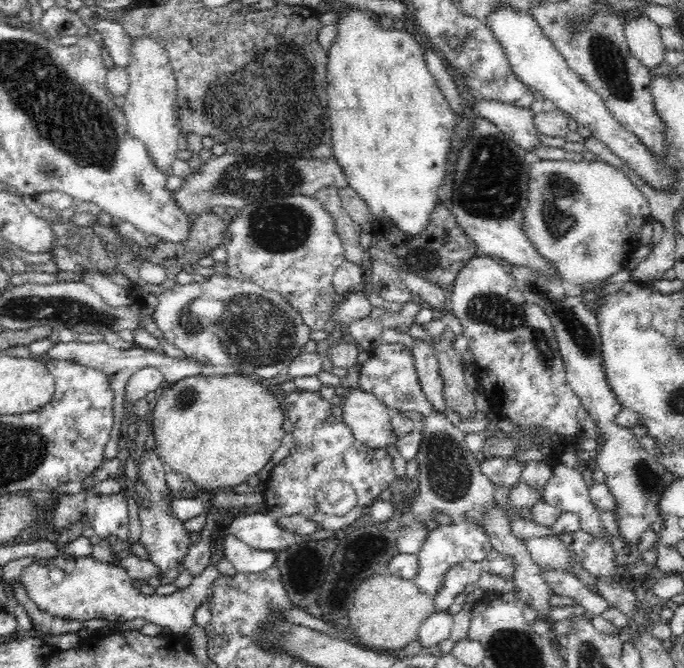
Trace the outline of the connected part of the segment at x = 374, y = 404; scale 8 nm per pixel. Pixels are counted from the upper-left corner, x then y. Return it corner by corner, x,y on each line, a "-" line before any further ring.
351,388
344,398
341,416
356,440
372,450
395,445
399,437
393,432
390,409
379,398
359,388

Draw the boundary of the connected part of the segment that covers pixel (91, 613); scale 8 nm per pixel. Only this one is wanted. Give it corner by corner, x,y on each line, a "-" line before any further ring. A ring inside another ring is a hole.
60,554
52,558
35,559
23,570
19,581
30,600
40,610
58,618
78,622
94,619
123,622
143,618
146,623
153,622
162,628
170,628
171,632
184,634
194,625
194,611
206,602
210,586
218,576
221,576
221,573
210,559
208,566
192,580
190,586
178,589
170,595
158,595
154,591
138,590
126,569
118,564
100,562
92,556
73,557
-
54,570
64,572
64,578
58,584
50,578
50,572

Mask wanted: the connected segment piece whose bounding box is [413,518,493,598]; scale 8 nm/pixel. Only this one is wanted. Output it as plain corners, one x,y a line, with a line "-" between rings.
455,520
449,525
438,525
431,530
422,543
421,549
417,552
418,561
418,575
413,579
420,593
432,595
440,594
442,584
444,584
444,574
458,562
462,560
473,560
480,562
493,548
490,543
488,533
476,523
476,521
462,521

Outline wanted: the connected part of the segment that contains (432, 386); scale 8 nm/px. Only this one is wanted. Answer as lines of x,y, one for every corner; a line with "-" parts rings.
383,327
381,344
402,344
407,347
415,359
415,370
426,398
436,411
445,412
443,397
444,381
439,361
428,342
414,339
408,333

